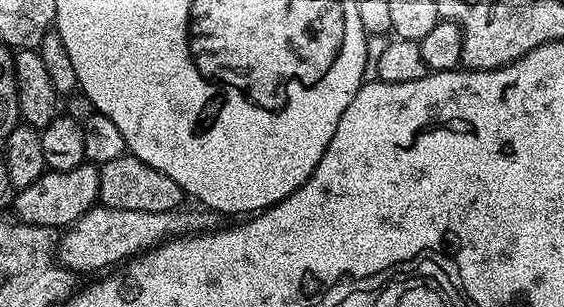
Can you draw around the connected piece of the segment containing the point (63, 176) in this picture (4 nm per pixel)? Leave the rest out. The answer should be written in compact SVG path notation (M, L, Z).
M86 161L75 169L66 171L46 170L44 175L35 181L35 185L27 185L16 192L16 218L22 223L64 229L69 227L83 213L87 213L99 203L100 170L94 164Z

